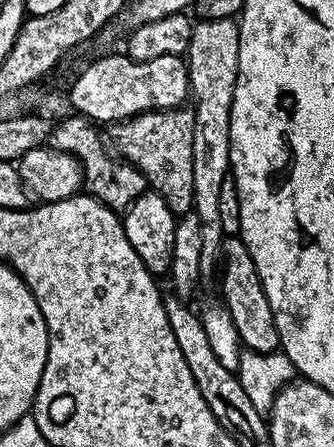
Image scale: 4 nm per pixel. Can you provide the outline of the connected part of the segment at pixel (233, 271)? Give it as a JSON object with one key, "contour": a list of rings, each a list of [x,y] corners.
{"contour":[[[239,235],[225,236],[222,265],[223,261],[224,278],[220,281],[219,292],[222,294],[224,306],[230,311],[230,319],[234,319],[234,327],[238,327],[241,346],[259,353],[277,352],[280,349],[280,336],[274,323],[274,311],[270,311],[266,291],[258,279],[258,267],[254,267],[254,259],[250,259],[250,251]]]}

